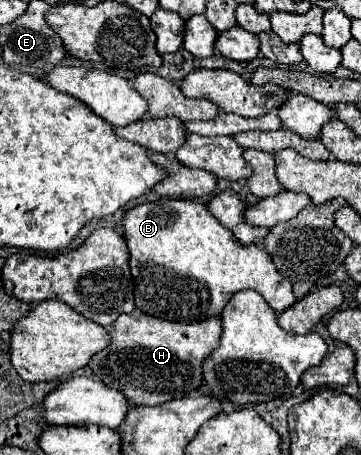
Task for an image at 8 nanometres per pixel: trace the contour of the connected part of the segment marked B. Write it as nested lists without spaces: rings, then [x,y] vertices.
[[[160,198],[156,202],[146,202],[128,210],[122,222],[124,240],[130,252],[130,272],[134,278],[136,308],[150,316],[158,316],[172,322],[200,322],[218,316],[230,296],[238,290],[256,290],[276,314],[296,302],[296,298],[292,296],[290,282],[278,274],[274,262],[270,262],[268,252],[258,248],[256,244],[240,244],[234,234],[224,228],[200,202]]]

